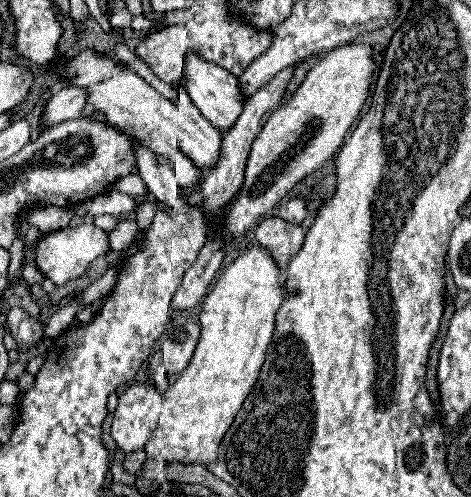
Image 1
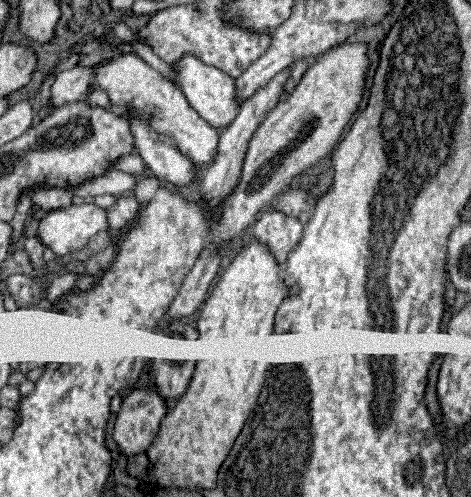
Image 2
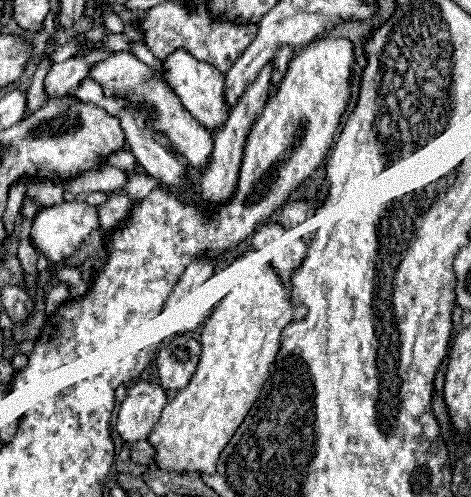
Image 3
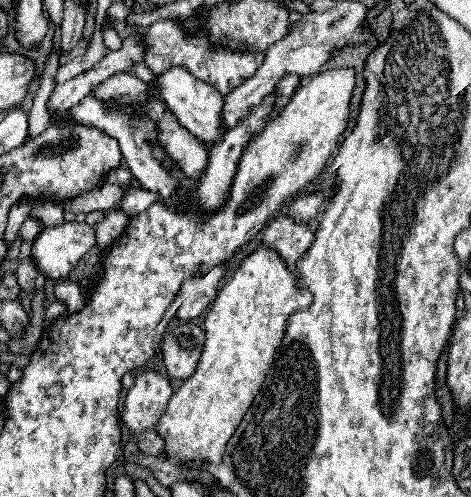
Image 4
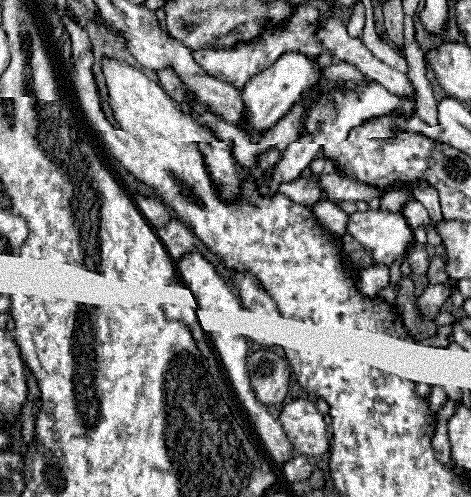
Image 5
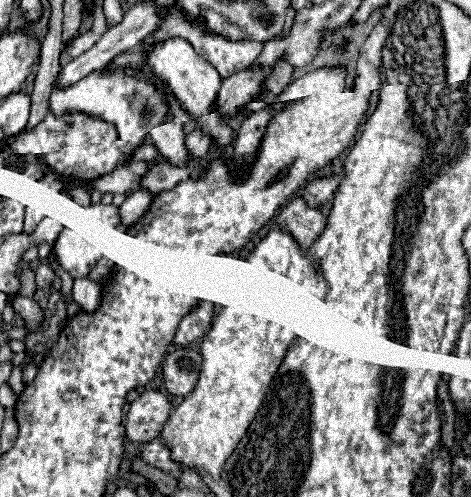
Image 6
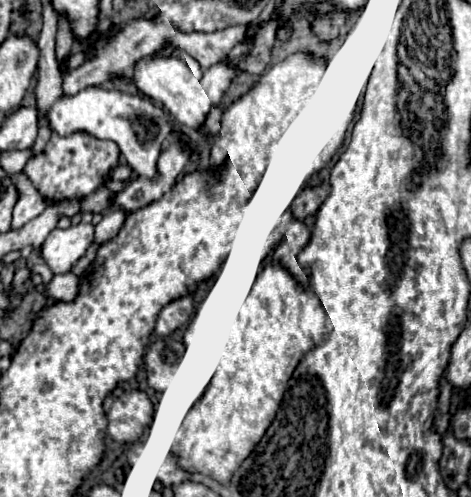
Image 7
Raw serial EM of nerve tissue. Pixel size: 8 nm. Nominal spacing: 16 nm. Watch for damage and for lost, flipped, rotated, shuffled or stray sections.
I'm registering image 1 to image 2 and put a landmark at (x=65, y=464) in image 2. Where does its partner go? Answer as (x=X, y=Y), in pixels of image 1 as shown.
(x=64, y=465)

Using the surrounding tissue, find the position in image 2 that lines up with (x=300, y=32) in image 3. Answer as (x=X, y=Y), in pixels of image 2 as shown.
(x=316, y=44)

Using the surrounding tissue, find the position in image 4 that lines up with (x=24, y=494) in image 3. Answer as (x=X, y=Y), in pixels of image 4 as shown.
(x=28, y=479)

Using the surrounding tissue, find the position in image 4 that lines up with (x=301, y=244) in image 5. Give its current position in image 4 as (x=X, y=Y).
(x=137, y=253)

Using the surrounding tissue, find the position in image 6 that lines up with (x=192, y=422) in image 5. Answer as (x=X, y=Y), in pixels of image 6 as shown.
(x=285, y=441)

